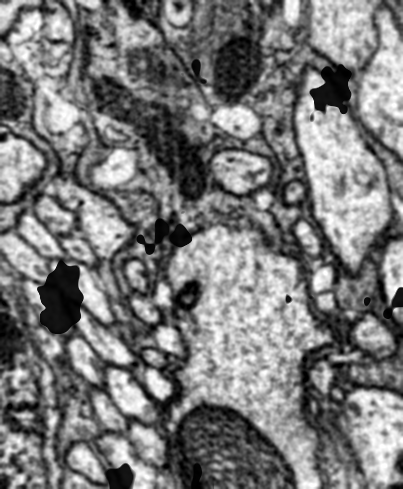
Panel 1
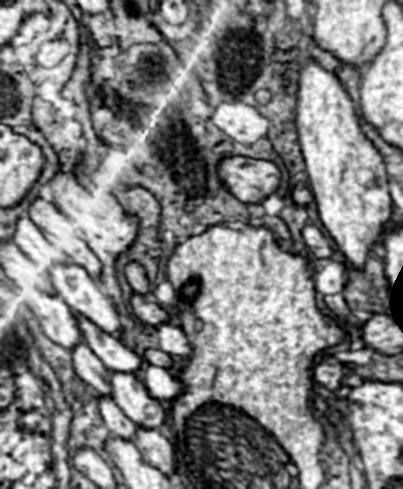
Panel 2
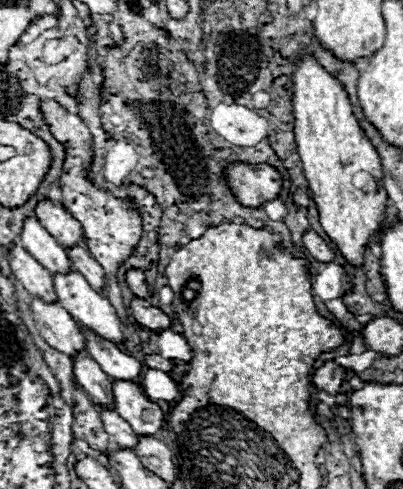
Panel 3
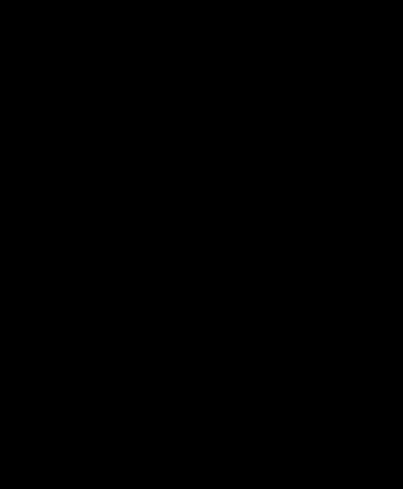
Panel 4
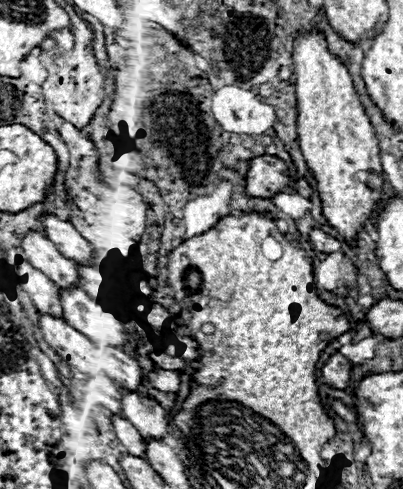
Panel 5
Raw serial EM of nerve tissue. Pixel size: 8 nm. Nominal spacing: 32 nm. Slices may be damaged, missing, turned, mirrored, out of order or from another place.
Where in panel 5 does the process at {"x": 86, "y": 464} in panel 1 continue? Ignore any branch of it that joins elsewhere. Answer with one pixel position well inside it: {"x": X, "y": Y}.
{"x": 106, "y": 483}

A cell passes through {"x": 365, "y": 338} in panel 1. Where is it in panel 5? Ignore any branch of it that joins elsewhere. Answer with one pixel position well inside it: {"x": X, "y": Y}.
{"x": 391, "y": 318}

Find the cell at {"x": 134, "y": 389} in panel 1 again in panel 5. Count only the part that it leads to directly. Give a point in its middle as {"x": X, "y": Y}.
{"x": 144, "y": 413}

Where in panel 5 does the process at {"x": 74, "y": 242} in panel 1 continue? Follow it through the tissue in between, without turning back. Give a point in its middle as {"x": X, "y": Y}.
{"x": 92, "y": 280}

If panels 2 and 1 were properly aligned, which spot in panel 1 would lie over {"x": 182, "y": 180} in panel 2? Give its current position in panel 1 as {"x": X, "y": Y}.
{"x": 182, "y": 178}

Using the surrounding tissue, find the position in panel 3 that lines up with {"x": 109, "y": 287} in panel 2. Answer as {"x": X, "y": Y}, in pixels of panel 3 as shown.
{"x": 106, "y": 291}

